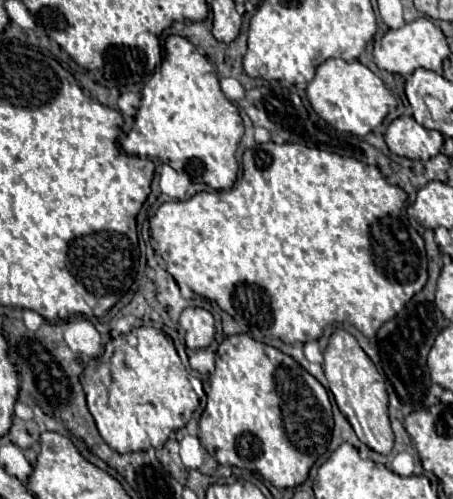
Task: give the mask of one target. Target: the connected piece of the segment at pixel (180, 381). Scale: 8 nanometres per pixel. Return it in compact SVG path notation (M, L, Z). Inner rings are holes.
M137 327L128 334L110 339L104 346L104 354L88 362L86 370L80 376L80 384L86 392L88 408L96 420L100 436L110 448L120 454L162 448L172 432L186 426L198 406L198 396L188 382L188 372L182 366L172 340L162 330L154 327Z

